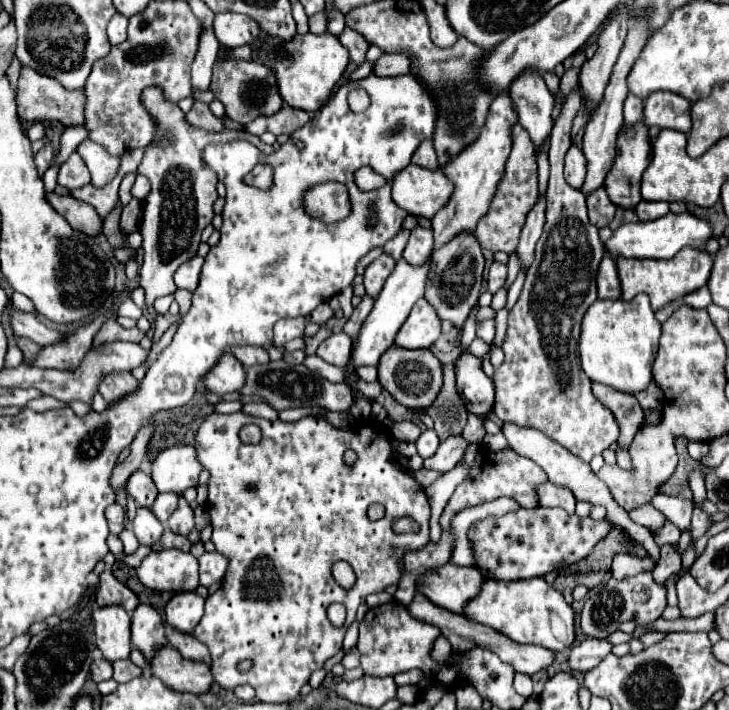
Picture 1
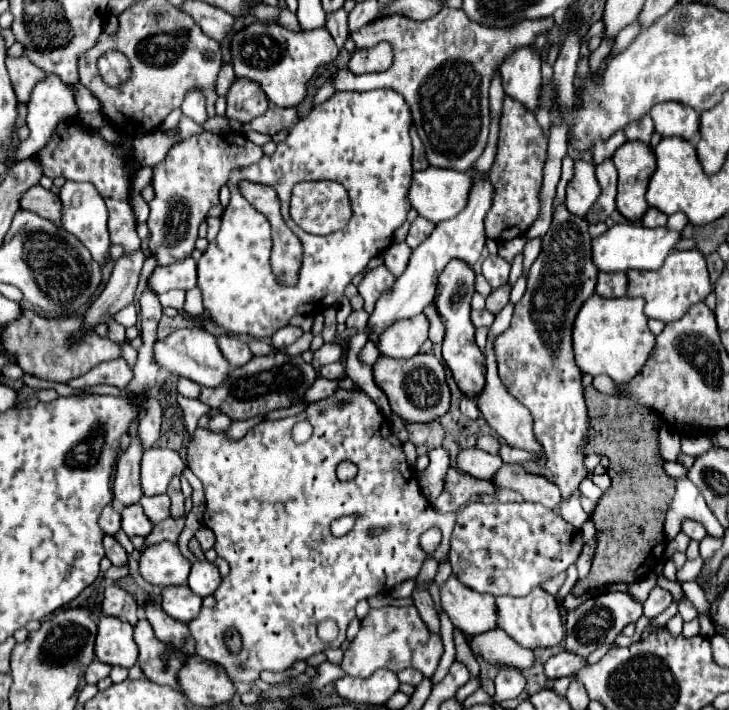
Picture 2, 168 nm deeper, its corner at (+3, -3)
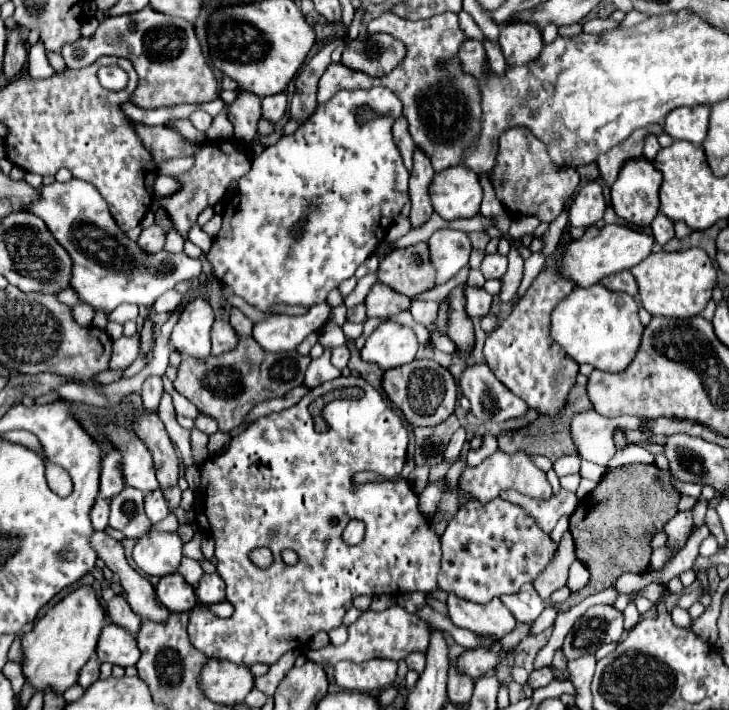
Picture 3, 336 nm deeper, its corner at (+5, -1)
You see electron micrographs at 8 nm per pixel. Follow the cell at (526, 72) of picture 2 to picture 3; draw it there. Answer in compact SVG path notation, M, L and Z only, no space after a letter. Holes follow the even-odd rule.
M509 20L501 26L499 44L505 54L505 60L511 66L533 62L541 48L543 48L543 36L541 30L529 22Z

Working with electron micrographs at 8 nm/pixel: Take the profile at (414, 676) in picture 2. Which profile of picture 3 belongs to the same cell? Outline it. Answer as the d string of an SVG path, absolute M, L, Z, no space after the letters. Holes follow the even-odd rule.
M413 652L413 654L409 654L407 658L407 666L409 666L409 670L415 670L415 672L423 672L423 668L425 668L425 652Z

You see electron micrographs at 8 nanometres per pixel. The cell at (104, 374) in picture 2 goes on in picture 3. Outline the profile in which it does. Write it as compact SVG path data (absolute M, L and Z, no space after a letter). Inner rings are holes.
M139 334L135 336L121 336L117 342L113 342L113 356L109 362L111 370L127 368L139 354Z

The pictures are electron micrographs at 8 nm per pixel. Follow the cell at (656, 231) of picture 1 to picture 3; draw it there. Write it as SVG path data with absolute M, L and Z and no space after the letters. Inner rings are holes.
M611 224L611 226L603 226L603 228L593 226L593 228L587 228L579 240L569 242L557 270L559 270L561 278L575 282L575 286L587 288L587 286L601 282L601 278L605 278L609 274L615 274L621 270L631 270L633 266L637 266L651 254L653 244L655 242L649 234L631 230L621 224Z

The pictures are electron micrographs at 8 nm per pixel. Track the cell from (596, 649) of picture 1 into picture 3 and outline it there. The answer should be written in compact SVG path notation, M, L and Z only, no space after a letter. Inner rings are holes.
M539 668L539 670L533 670L533 672L531 672L531 676L529 676L527 684L529 684L529 688L531 688L531 690L537 690L537 688L547 686L551 680L553 680L551 670L549 670L549 668Z

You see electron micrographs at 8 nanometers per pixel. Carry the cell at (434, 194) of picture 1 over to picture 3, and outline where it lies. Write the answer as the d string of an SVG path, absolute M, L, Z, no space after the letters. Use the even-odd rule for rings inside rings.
M453 166L435 174L429 192L435 212L445 220L473 218L479 214L483 188L477 174L463 166Z

